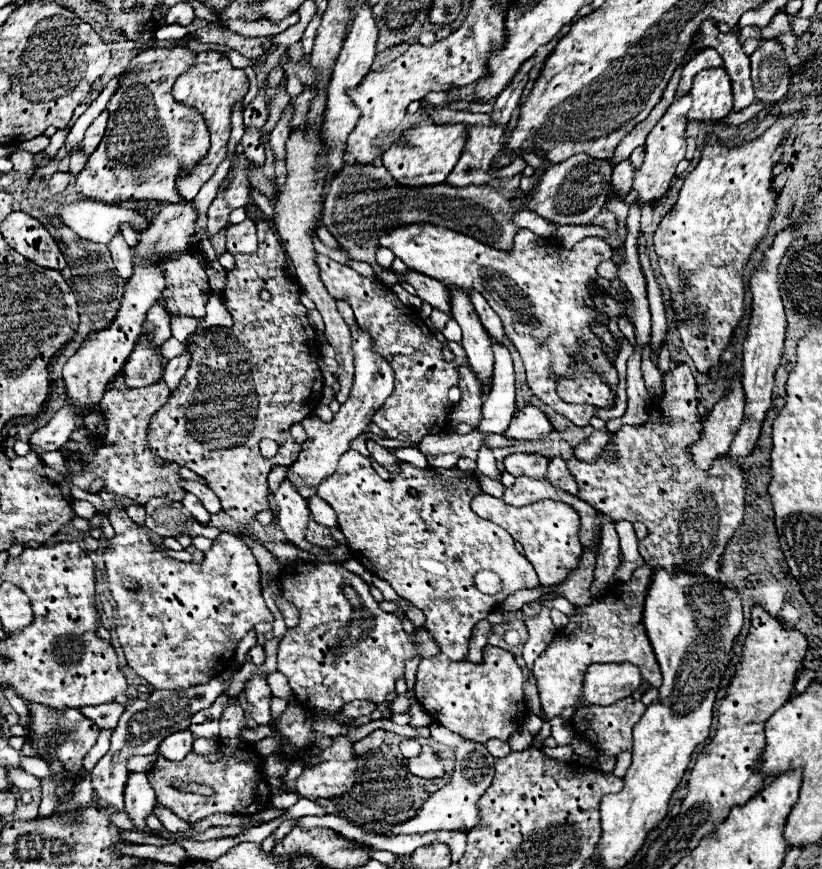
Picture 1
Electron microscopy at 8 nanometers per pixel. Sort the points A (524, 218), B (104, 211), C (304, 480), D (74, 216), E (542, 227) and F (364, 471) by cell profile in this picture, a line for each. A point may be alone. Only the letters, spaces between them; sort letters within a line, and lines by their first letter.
A E
B D
C
F

